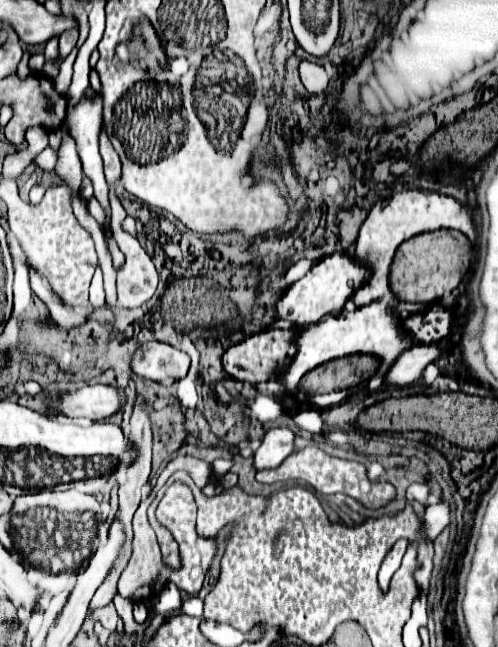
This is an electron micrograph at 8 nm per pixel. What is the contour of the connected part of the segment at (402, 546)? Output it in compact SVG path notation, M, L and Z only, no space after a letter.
M405 539L397 541L391 551L387 553L387 557L383 559L381 563L381 569L379 569L379 587L381 591L387 591L389 589L389 581L393 577L393 573L401 567L401 559L409 546L409 542Z

